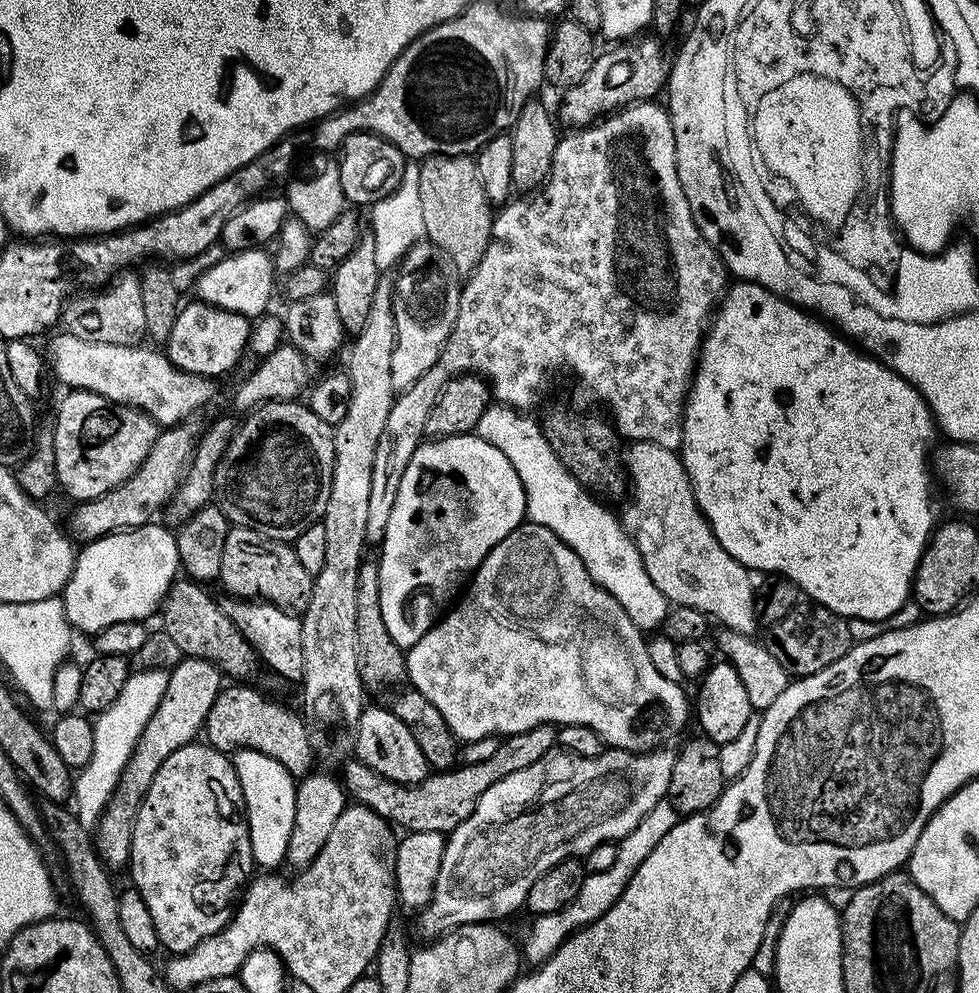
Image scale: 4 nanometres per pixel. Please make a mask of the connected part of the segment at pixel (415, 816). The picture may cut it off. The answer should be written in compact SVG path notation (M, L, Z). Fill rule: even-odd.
M535 724L530 730L519 732L513 736L503 737L501 744L489 756L476 760L473 764L461 763L447 770L433 771L422 782L417 784L399 784L388 778L382 778L370 766L361 760L349 759L342 771L342 783L357 804L364 804L374 814L388 821L397 829L404 828L409 832L453 832L478 806L482 794L494 786L506 774L514 774L514 770L526 770L530 762L538 762L546 753L553 751L558 744L558 728L554 724Z

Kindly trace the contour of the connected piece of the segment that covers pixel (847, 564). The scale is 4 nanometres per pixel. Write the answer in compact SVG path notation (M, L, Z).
M736 282L725 291L710 323L707 325L703 341L698 353L698 363L692 373L688 395L684 401L684 429L682 438L684 443L680 445L678 452L684 461L684 468L688 471L688 480L692 483L694 498L698 502L700 512L708 519L708 524L714 530L714 538L728 551L739 564L743 564L749 570L764 572L763 574L775 574L785 576L799 586L801 593L809 601L818 603L824 608L829 608L831 612L837 612L839 616L854 619L868 619L881 622L888 622L895 612L910 600L910 589L912 579L916 576L916 567L920 561L920 556L924 552L924 547L937 527L936 512L932 509L932 492L928 489L928 472L930 476L930 464L924 461L924 455L928 452L928 432L924 429L924 416L926 420L926 405L923 400L913 398L908 400L910 385L898 373L891 372L885 364L869 356L867 352L861 350L853 341L845 338L839 331L833 330L823 319L809 314L805 309L789 304L781 296L775 296L772 292L765 290L761 284L751 282Z

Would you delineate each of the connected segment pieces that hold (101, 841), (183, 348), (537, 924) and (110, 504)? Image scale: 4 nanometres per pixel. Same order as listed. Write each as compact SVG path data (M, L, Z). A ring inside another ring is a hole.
M184 656L171 665L165 693L162 694L157 709L150 715L150 720L146 722L145 729L142 730L141 737L138 738L137 745L134 746L133 753L121 772L117 788L95 824L94 843L96 853L100 857L127 857L132 826L141 798L144 797L150 782L154 780L158 766L170 754L174 754L174 750L193 743L201 735L206 718L210 714L210 706L214 706L214 698L222 687L220 679L220 669L197 656Z
M186 303L179 309L173 329L166 343L168 361L183 372L195 376L217 378L236 362L236 353L249 347L253 321L240 312L231 312L216 304Z
M667 798L658 802L658 806L654 806L654 810L650 810L648 819L644 820L636 827L630 835L619 841L616 857L605 866L601 872L589 871L582 882L582 890L578 890L578 894L574 894L574 902L570 902L566 906L562 906L562 910L558 910L554 914L542 914L535 917L531 922L532 929L528 932L524 944L522 940L522 956L525 961L528 960L532 966L539 966L544 961L549 960L556 947L566 939L567 936L577 932L579 928L584 928L587 924L593 924L610 908L614 906L614 902L618 900L624 887L628 884L628 879L634 874L634 870L638 868L641 862L646 858L646 854L650 854L650 850L654 850L654 846L658 846L658 842L669 830L669 825L659 824L656 820L668 820L672 822L677 819L678 813Z
M181 422L165 427L150 446L147 458L134 470L132 476L98 498L77 503L76 509L68 516L67 531L71 539L87 542L109 536L111 532L123 532L125 528L137 528L153 523L155 516L152 515L163 503L165 505L169 501L192 458L198 432L190 425L191 423Z

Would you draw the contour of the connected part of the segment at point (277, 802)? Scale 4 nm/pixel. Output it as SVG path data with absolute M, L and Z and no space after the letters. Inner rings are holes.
M241 748L235 753L234 763L238 782L242 786L252 859L261 869L274 870L286 860L286 849L290 830L294 826L294 806L296 805L297 781L274 758L249 748Z

